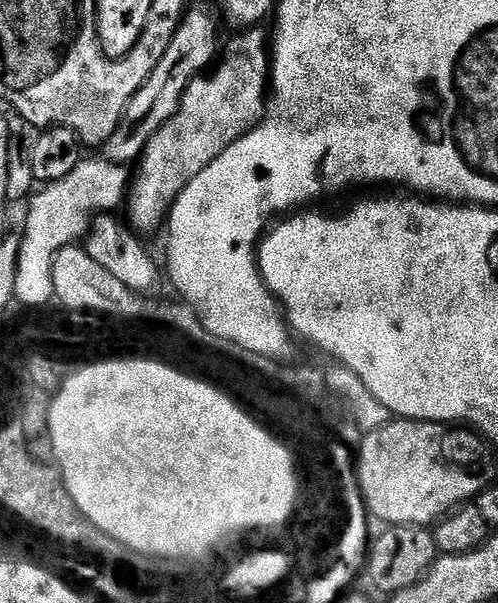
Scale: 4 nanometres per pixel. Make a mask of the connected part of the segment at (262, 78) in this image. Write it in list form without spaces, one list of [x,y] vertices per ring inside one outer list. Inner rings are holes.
[[[246,28],[235,34],[238,35],[227,46],[225,43],[213,69],[188,84],[172,120],[147,137],[146,149],[136,162],[138,174],[136,170],[128,186],[129,225],[135,231],[154,230],[161,222],[163,225],[182,189],[192,184],[216,156],[262,121],[268,97],[272,42],[262,28]]]

